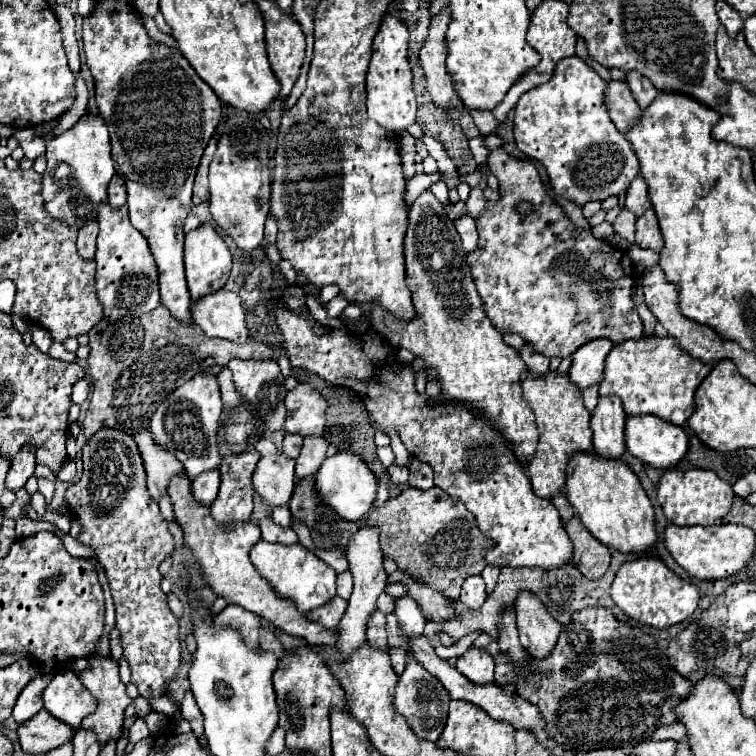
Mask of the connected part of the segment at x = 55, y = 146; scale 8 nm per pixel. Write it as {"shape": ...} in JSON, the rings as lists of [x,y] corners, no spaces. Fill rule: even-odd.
{"shape":[[[84,114],[70,130],[46,142],[46,158],[48,168],[42,182],[46,212],[68,226],[82,228],[96,218],[96,206],[108,200],[106,186],[116,174],[110,158],[110,138],[104,118],[96,114]],[[74,194],[82,194],[84,198],[72,198]]]}

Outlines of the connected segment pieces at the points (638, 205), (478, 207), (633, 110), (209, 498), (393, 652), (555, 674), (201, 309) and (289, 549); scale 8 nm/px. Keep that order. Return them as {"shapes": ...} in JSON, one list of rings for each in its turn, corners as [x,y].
{"shapes":[[[[640,174],[628,186],[628,194],[626,194],[624,206],[626,206],[626,210],[634,212],[636,216],[642,216],[652,206],[650,198],[648,198],[648,192],[646,192],[646,182],[644,182],[644,178]]],[[[474,186],[472,192],[470,192],[470,198],[466,200],[466,208],[468,208],[468,214],[472,218],[478,218],[484,208],[486,208],[486,200],[484,200],[484,194],[482,194],[482,188],[480,186]]],[[[614,80],[608,84],[606,106],[608,106],[608,114],[612,122],[622,134],[628,132],[628,126],[632,128],[632,124],[640,118],[640,112],[642,112],[630,88],[624,82],[614,82]]],[[[204,472],[200,476],[196,476],[196,480],[192,480],[192,492],[194,498],[206,506],[210,506],[214,502],[214,498],[218,496],[218,488],[220,488],[220,474],[216,472]]],[[[390,648],[390,656],[392,656],[394,672],[400,676],[404,672],[404,668],[406,668],[406,654],[400,648]]],[[[582,608],[580,612],[574,612],[572,620],[562,626],[556,648],[550,652],[548,658],[536,660],[528,656],[528,660],[532,660],[532,668],[540,672],[536,680],[518,678],[516,668],[512,668],[508,660],[504,660],[502,652],[498,652],[494,660],[494,682],[498,686],[514,684],[516,694],[534,704],[540,710],[540,716],[544,716],[544,730],[548,732],[548,736],[552,736],[556,744],[564,744],[564,748],[574,752],[594,748],[628,750],[644,740],[650,740],[658,726],[678,722],[674,716],[674,708],[688,696],[692,688],[692,684],[684,676],[680,676],[672,668],[672,664],[668,664],[668,658],[660,652],[652,636],[644,634],[638,626],[620,622],[610,608]]],[[[216,290],[190,306],[194,324],[198,324],[206,336],[224,338],[236,344],[248,340],[246,314],[242,310],[240,296],[228,290]]],[[[260,540],[250,548],[250,560],[256,566],[256,570],[270,582],[270,586],[284,598],[290,598],[296,608],[306,614],[318,606],[324,606],[336,596],[336,572],[328,568],[318,556],[314,556],[310,550],[306,550],[302,544],[272,544],[266,540]]]]}

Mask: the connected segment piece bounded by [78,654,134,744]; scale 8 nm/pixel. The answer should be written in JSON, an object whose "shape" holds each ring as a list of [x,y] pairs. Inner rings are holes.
{"shape":[[[92,654],[88,658],[88,666],[78,674],[78,678],[82,680],[82,684],[88,688],[88,692],[98,700],[98,708],[82,722],[82,728],[90,728],[96,732],[100,744],[106,744],[110,738],[118,738],[120,736],[120,728],[124,724],[124,710],[128,704],[132,704],[134,700],[126,694],[126,686],[120,682],[118,676],[118,662],[110,656],[98,656]]]}

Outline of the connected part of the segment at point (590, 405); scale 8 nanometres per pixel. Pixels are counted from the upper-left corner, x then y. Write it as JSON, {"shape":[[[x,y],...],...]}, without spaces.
{"shape":[[[588,386],[586,390],[582,390],[582,398],[584,398],[584,406],[592,412],[598,402],[598,386]]]}

